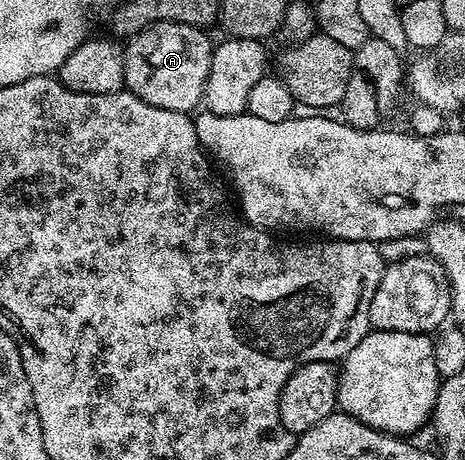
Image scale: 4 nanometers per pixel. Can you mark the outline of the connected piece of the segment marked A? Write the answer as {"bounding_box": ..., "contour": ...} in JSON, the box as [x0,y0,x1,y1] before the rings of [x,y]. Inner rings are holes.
{"bounding_box":[123,20,214,113],"contour":[[[173,20],[148,24],[129,37],[123,47],[125,89],[158,109],[189,113],[192,108],[198,108],[203,99],[214,47],[208,34],[193,24]]]}

